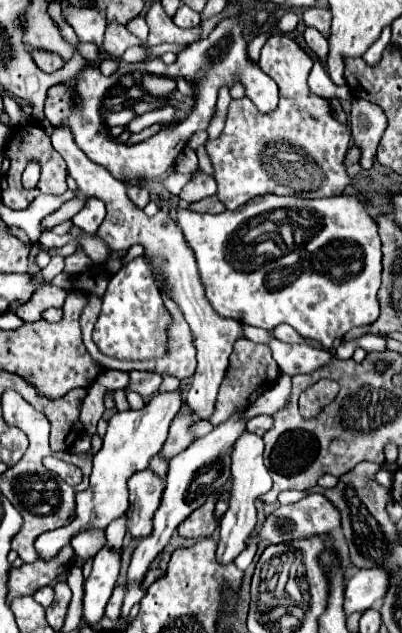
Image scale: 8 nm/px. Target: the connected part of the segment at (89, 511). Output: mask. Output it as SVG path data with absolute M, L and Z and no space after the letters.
M162 393L154 395L152 401L146 403L144 409L134 411L116 411L108 419L108 429L104 435L102 449L94 455L94 467L90 473L90 485L86 491L76 495L76 517L68 525L42 533L34 541L34 549L38 553L40 561L54 559L64 545L70 543L72 537L76 537L80 531L88 529L106 529L114 519L120 519L128 511L128 479L136 473L148 467L150 459L160 453L168 427L174 419L174 415L180 409L180 393Z

